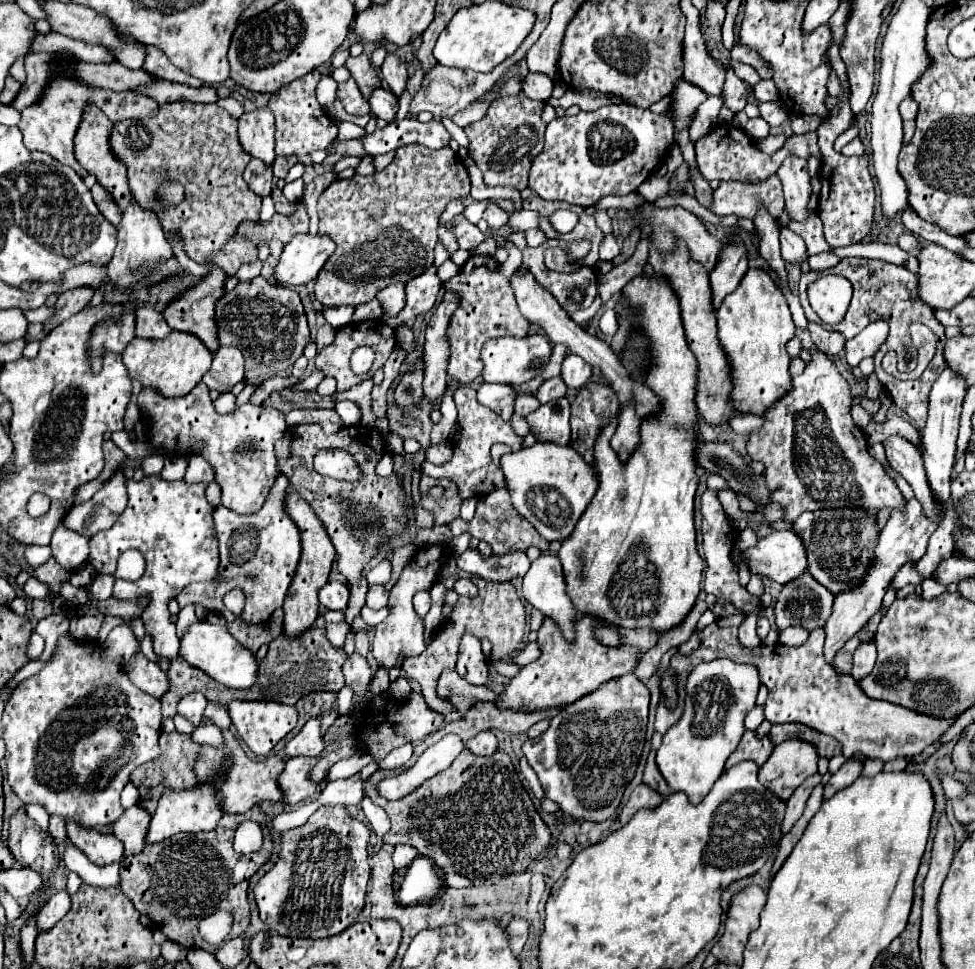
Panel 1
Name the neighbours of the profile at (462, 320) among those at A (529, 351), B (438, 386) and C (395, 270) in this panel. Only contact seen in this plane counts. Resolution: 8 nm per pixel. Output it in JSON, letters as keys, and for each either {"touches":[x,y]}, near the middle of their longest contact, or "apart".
{"A":{"touches":[495,338]},"B":{"touches":[447,328]},"C":"apart"}

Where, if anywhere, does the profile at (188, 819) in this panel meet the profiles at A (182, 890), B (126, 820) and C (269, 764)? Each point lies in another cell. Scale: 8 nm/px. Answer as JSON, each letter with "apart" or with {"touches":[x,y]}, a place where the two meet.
{"A":{"touches":[186,832]},"B":{"touches":[147,830]},"C":{"touches":[215,799]}}

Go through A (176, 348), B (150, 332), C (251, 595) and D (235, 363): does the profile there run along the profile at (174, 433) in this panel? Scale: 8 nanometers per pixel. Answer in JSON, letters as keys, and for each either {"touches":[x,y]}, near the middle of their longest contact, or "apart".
{"A":{"touches":[167,396]},"B":"apart","C":{"touches":[253,512]},"D":{"touches":[206,385]}}

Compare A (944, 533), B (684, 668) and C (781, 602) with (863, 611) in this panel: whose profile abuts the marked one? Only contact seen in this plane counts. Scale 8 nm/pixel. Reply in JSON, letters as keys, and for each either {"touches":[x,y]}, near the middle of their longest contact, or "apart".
{"A":{"touches":[928,541]},"B":{"touches":[823,652]},"C":{"touches":[832,612]}}

